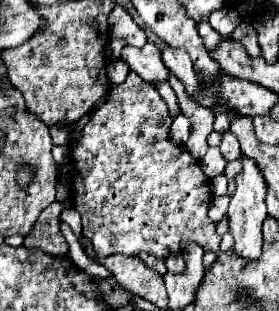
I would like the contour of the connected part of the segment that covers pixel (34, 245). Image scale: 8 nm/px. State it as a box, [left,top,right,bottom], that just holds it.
[25,203,69,255]

